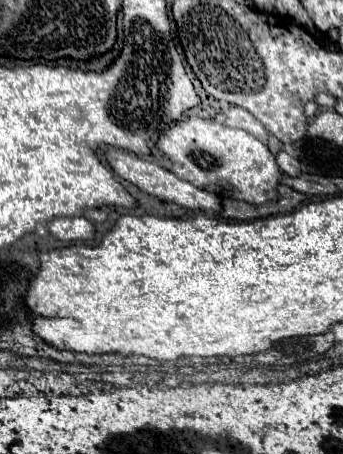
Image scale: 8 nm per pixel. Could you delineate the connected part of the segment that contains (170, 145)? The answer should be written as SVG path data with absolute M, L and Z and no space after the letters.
M186 117L162 133L156 147L172 163L168 169L170 173L218 197L230 197L250 205L262 205L276 197L282 171L278 169L274 155L262 141L242 129L226 127L214 119Z

